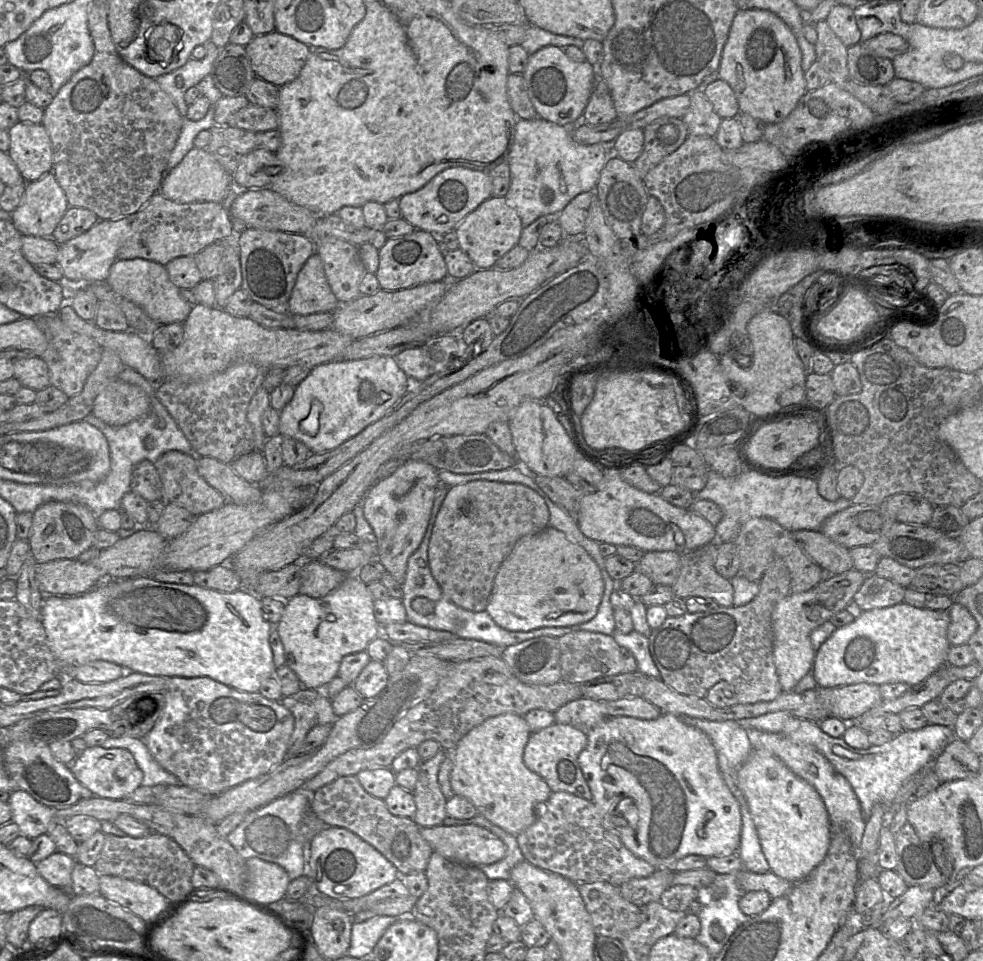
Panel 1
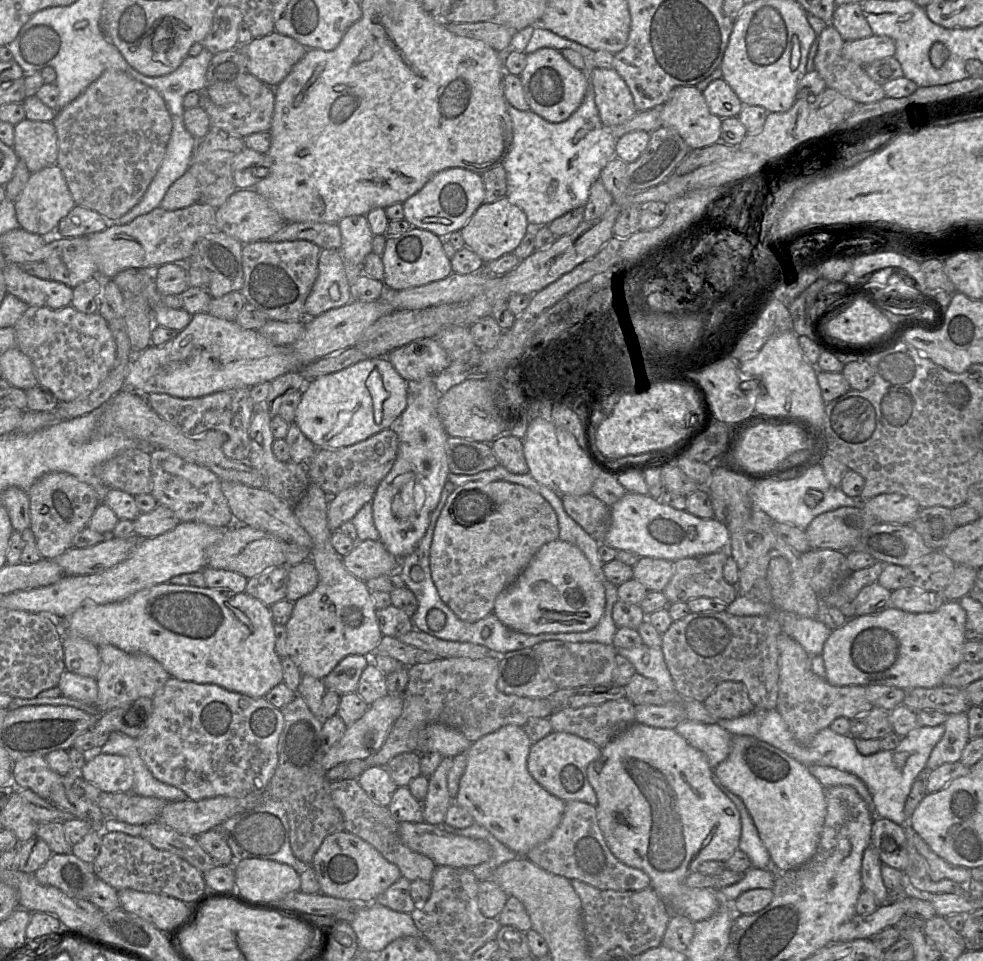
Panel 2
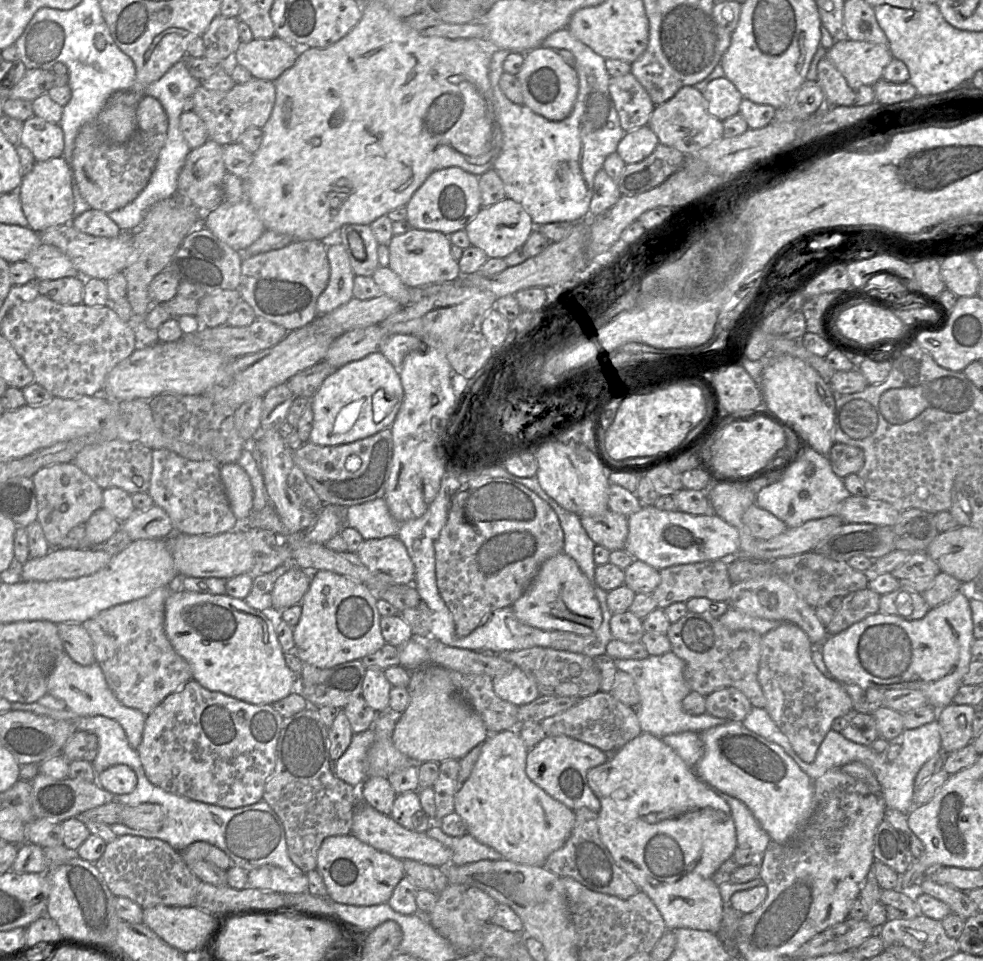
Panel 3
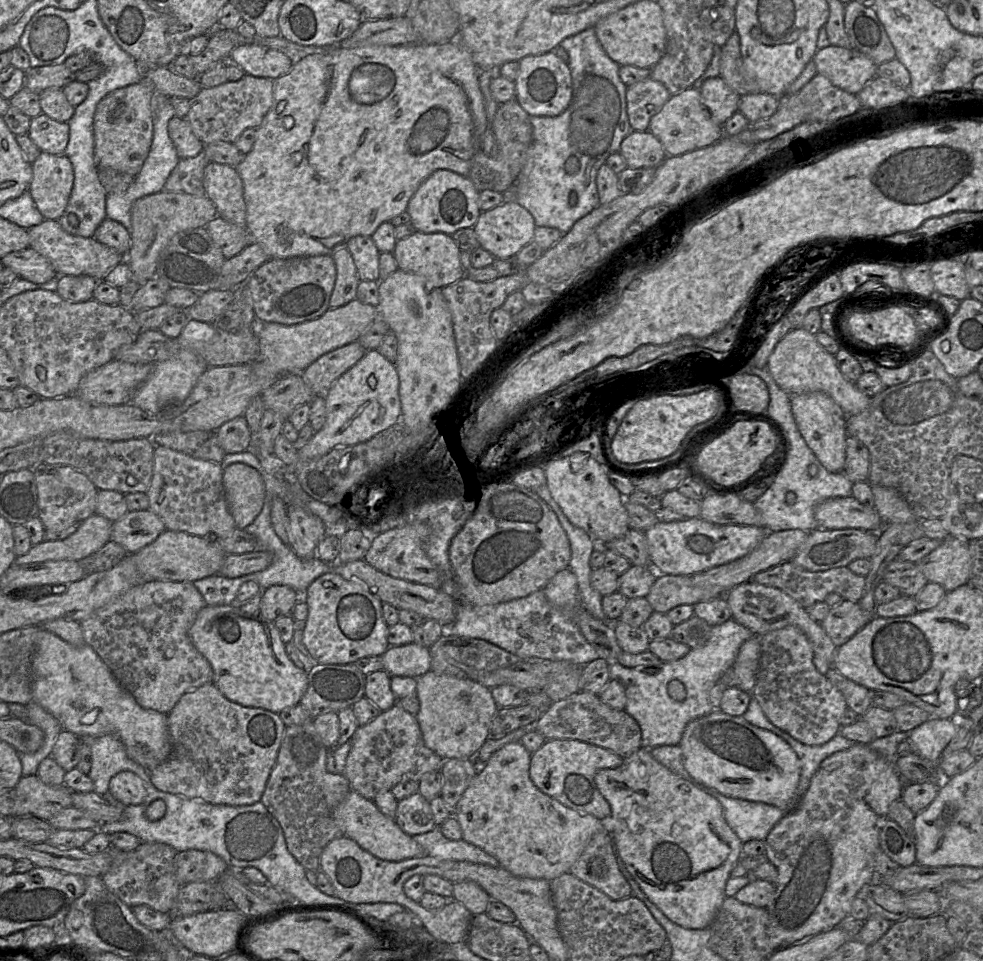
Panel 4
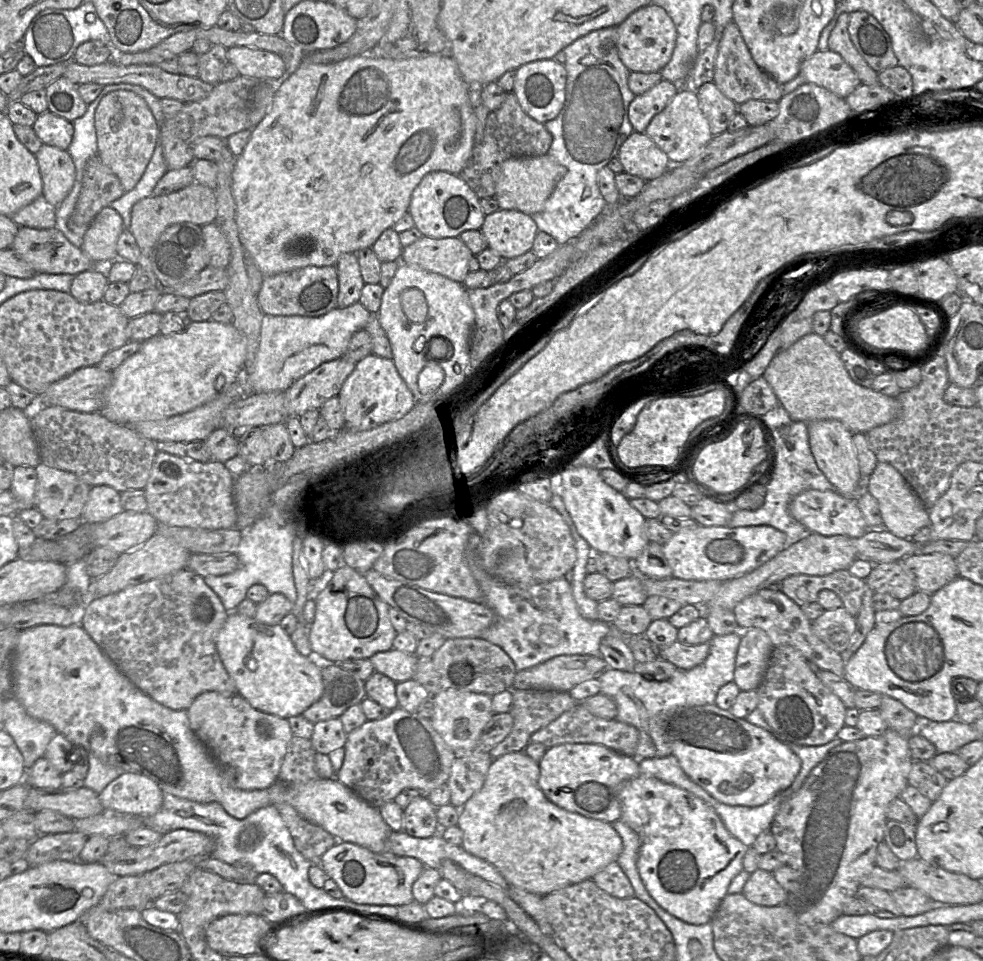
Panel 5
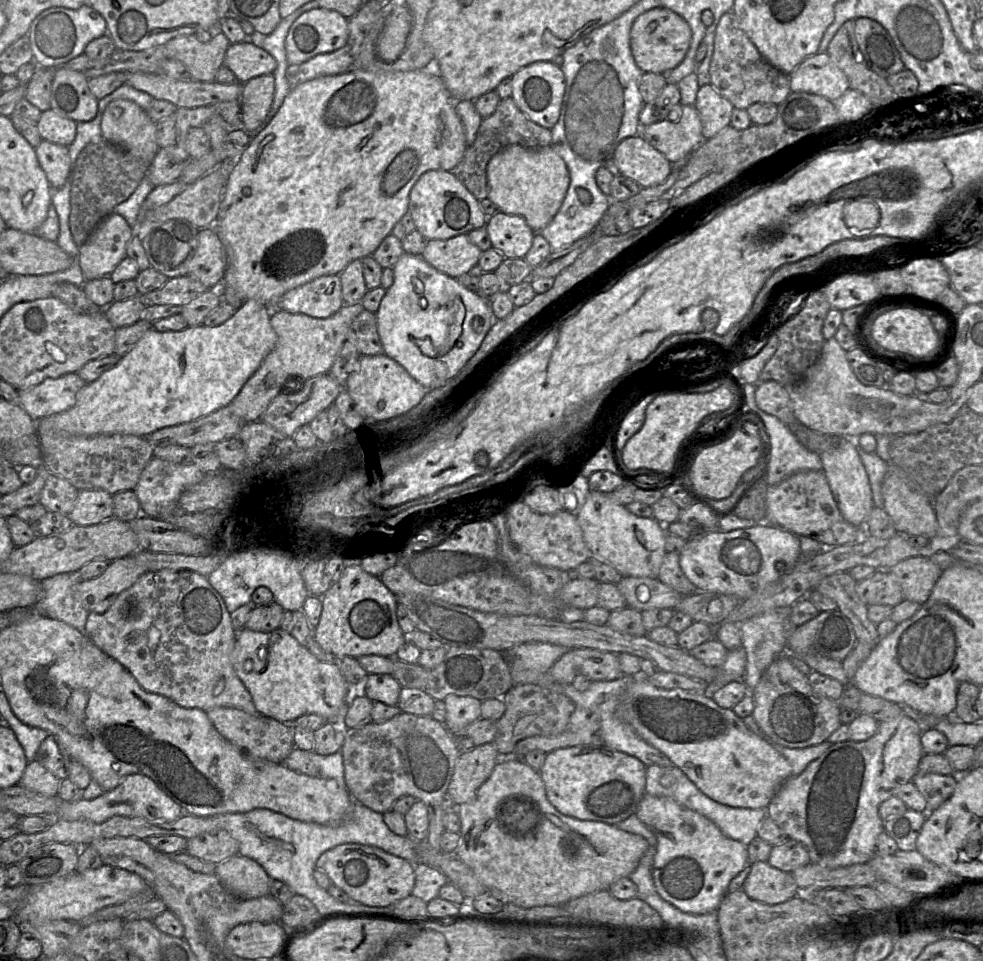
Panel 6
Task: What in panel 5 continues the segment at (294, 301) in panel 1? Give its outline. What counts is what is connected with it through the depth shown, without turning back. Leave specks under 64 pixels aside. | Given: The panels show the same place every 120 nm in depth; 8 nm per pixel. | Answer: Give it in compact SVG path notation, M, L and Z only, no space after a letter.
M343 253L335 268L338 276L337 307L345 308L359 301L364 281L361 277L357 255Z

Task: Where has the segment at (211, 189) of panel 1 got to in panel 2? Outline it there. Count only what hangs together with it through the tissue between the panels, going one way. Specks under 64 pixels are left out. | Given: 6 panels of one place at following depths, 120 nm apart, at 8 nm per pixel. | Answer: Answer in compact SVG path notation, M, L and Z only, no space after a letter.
M190 171L177 179L167 190L161 207L165 210L177 210L201 202L198 181Z

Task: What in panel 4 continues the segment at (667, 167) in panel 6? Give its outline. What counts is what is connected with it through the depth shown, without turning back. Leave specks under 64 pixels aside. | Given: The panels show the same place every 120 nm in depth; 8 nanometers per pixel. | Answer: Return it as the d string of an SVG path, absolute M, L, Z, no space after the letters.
M632 131L623 139L619 153L628 168L658 167L667 154L661 142L649 131Z

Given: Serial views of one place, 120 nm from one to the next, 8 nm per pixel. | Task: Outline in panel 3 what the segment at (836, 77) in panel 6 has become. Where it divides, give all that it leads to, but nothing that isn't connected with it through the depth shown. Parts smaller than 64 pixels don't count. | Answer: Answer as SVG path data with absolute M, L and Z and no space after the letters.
M850 39L835 42L826 57L852 87L874 86L893 59L888 45Z

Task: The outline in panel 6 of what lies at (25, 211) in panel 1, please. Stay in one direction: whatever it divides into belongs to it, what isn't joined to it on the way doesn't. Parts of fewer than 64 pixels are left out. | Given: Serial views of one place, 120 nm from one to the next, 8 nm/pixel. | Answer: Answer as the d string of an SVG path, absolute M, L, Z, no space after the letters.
M42 139L35 153L52 189L61 188L71 172L68 147Z

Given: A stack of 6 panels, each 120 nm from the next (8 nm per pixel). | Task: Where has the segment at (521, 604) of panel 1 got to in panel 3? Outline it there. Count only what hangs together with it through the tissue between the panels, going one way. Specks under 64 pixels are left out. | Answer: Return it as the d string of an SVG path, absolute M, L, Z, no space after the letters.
M564 552L541 565L527 590L511 607L519 621L547 631L593 635L602 623L601 607L588 578L576 561Z

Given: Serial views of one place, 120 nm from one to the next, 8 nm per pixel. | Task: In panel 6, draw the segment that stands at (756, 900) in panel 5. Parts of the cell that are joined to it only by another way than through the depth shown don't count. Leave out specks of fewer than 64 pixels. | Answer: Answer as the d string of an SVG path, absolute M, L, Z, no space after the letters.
M763 861L751 864L751 871L742 889L749 898L770 905L783 903L799 895L799 887L790 872Z

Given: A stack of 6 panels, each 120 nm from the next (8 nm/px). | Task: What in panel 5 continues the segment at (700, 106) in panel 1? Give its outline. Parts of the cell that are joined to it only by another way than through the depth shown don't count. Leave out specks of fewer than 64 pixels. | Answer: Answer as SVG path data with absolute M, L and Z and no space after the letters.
M689 87L680 88L668 105L652 118L644 132L667 155L672 165L683 163L713 138L697 93Z

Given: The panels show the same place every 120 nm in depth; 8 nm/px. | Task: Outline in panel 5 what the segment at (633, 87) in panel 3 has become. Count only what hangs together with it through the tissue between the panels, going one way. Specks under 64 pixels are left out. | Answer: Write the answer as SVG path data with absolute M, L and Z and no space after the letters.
M662 79L644 94L635 96L628 109L634 131L643 133L652 118L668 105L679 89L679 84Z

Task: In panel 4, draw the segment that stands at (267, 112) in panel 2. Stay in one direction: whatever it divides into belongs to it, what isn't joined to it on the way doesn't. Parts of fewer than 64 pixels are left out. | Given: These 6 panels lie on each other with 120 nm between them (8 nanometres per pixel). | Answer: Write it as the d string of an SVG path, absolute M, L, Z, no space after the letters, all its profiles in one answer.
M245 74L238 81L204 88L191 99L185 119L194 135L204 144L234 143L247 128L258 128L273 103L274 80Z

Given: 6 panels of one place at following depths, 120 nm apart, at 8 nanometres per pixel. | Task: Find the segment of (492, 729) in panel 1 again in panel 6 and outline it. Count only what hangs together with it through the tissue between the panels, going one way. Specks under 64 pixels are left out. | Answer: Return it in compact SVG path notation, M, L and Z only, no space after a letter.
M510 756L500 758L495 765L490 777L479 788L476 796L457 807L461 821L460 842L455 855L472 869L479 881L488 890L488 894L505 904L512 903L522 908L537 906L562 906L566 902L580 896L594 893L601 890L608 890L609 887L623 877L629 877L637 868L640 859L648 849L647 840L638 835L619 829L616 825L610 825L599 821L579 820L560 813L548 800L545 791L545 784L540 772L529 766L523 759Z

